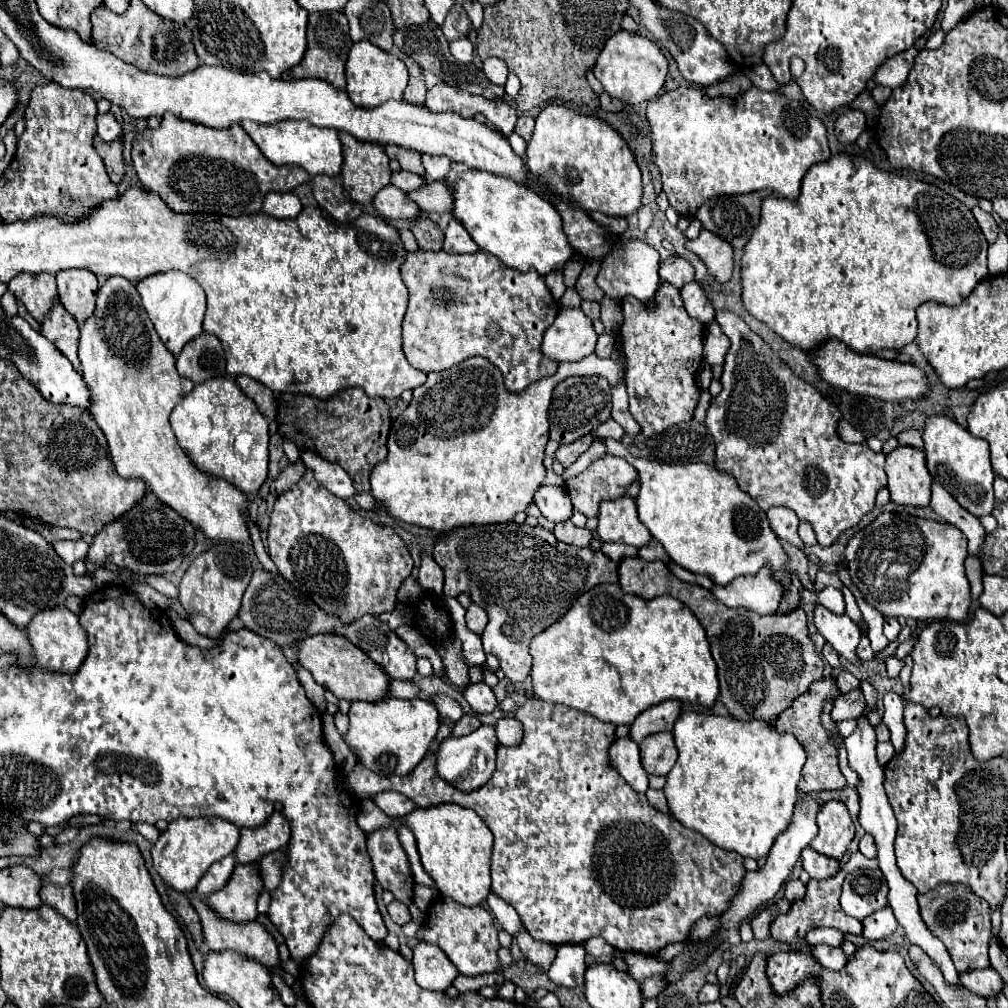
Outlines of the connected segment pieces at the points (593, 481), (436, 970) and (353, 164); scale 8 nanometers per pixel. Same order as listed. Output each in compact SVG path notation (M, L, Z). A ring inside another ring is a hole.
M605 455L589 464L587 470L583 470L581 474L577 474L573 480L569 480L565 484L573 506L583 512L587 518L597 516L599 514L599 502L603 500L615 500L619 496L625 494L627 486L637 478L637 470L627 462L627 460L613 455Z
M427 942L415 946L411 964L415 970L415 982L427 990L447 990L459 974L445 952Z
M339 132L343 144L343 188L359 204L369 204L381 186L391 182L389 156L375 142L361 142L351 134Z

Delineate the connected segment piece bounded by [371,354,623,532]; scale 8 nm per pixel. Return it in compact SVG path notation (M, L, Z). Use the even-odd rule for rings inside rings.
M595 354L579 362L559 362L553 376L533 382L523 392L509 392L503 384L501 370L483 356L467 358L449 370L429 372L427 382L413 390L413 400L407 410L393 420L387 440L389 454L371 472L371 492L381 502L379 510L417 526L435 528L437 532L455 526L501 524L513 520L517 512L533 502L533 492L545 478L543 452L549 440L547 410L555 384L567 376L591 374L605 376L611 384L623 376L613 360L603 360Z

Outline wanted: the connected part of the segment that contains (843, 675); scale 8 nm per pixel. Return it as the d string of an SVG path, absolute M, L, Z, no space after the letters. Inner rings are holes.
M839 672L837 674L837 684L839 684L841 692L849 692L849 690L859 686L859 680L851 672Z

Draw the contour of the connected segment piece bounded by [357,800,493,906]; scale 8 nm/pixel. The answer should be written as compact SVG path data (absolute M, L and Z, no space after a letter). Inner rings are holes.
M371 800L361 802L361 812L357 816L357 824L365 834L387 828L389 824L393 828L407 826L415 840L417 850L421 854L421 864L429 872L429 876L437 882L439 892L447 898L453 898L459 904L465 906L479 906L487 900L491 892L491 852L493 852L493 834L485 826L485 822L469 808L463 808L459 804L439 804L437 808L415 808L413 812L391 818L385 812L377 810Z

